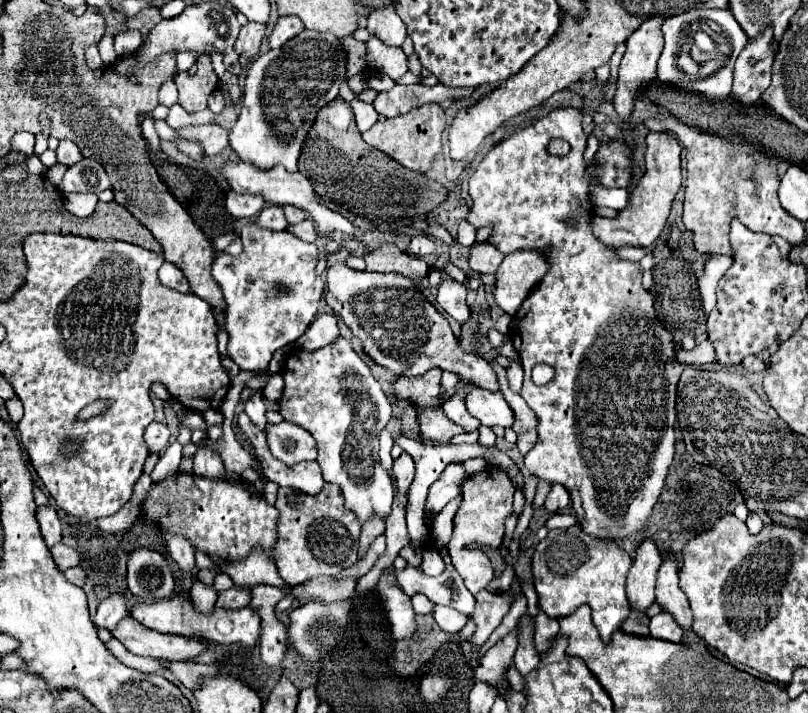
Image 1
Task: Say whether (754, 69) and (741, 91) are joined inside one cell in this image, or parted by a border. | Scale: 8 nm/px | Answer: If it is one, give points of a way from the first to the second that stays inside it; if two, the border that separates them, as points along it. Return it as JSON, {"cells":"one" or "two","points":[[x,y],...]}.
{"cells":"one","points":[[750,80]]}

